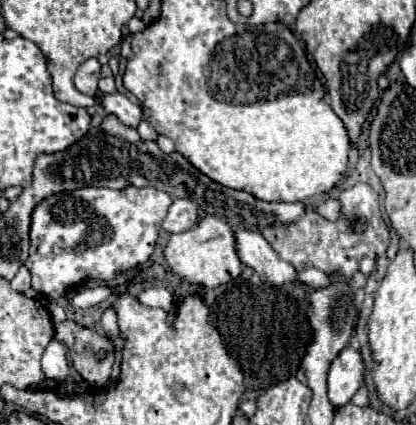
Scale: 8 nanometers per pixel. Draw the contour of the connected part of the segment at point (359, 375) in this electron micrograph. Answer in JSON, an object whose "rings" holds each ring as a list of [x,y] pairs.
{"rings":[[[345,346],[339,356],[331,362],[327,384],[329,384],[329,400],[335,408],[345,406],[353,394],[363,384],[365,376],[365,362],[359,350]]]}

